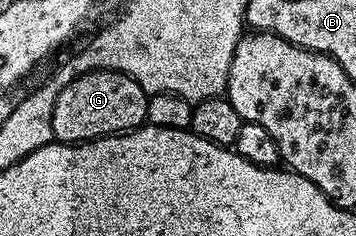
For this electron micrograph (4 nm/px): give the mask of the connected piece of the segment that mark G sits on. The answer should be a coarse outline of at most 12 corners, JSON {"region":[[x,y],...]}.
{"region":[[90,70],[55,100],[53,136],[76,144],[146,125],[150,95]]}

